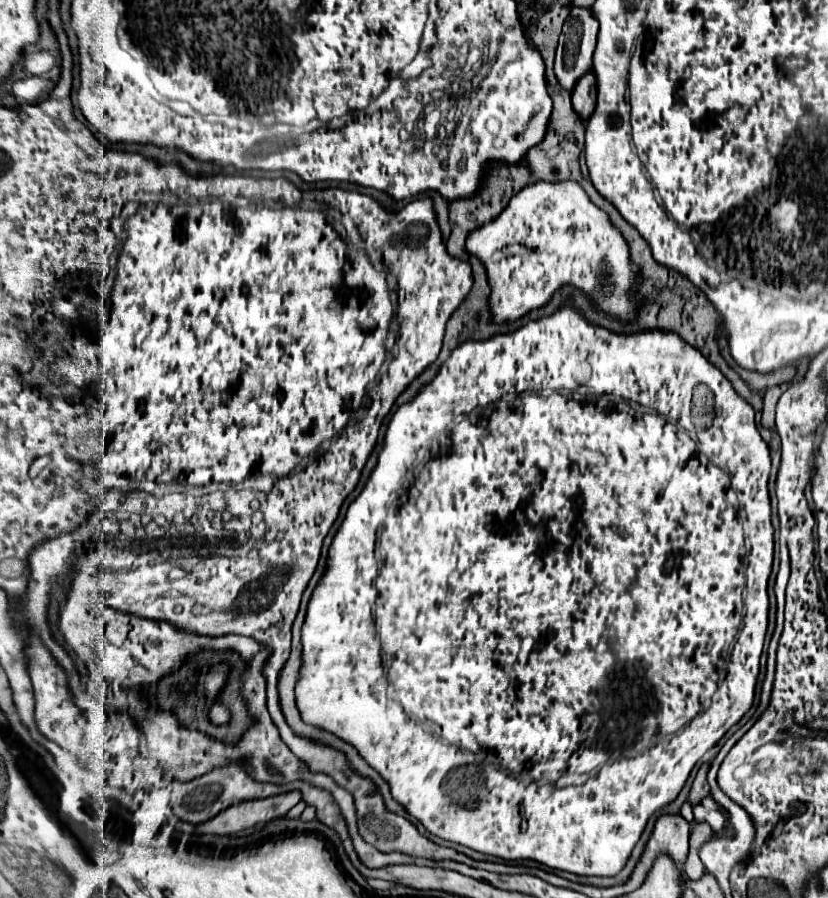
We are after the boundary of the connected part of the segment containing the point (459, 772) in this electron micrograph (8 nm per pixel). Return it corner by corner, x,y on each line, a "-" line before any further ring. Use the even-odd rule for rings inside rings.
563,305
555,315
543,317
537,321
529,321
527,325
523,325
521,329
517,329
513,333
495,335
495,339
487,339
487,343
463,343
463,347
457,347
451,353
447,363
441,367
439,375
417,395
417,399
399,407
399,411
393,415
393,419
387,425
387,431
385,431
383,449
379,453
377,465
371,471
371,477
369,477
366,487
350,504
353,505
355,513
367,509
367,511
375,511
373,517
379,517
383,513
385,505
391,503
391,507
387,509
385,521
383,523
379,521
381,527
379,525
365,527
365,521
359,521
359,527
357,527
357,521
345,519
341,524
341,529
337,531
331,547
329,547
327,569
325,569
323,577
319,579
319,583
311,595
303,624
303,669
301,669
297,689
295,689
301,719
307,725
329,731
331,735
339,737
341,741
353,745
359,751
359,755
389,783
393,799
399,801
407,809
409,815
419,819
429,833
433,833
445,841
459,843
459,845
471,847
479,853
493,855
499,859
531,859
531,861
537,861
549,869
569,871
575,875
599,875
599,877
617,875
625,867
625,863
631,855
631,849
639,841
641,831
645,829
645,823
649,821
649,817
655,811
659,811
663,805
671,803
679,795
691,769
703,757
703,753
707,749
711,749
749,711
749,707
753,703
755,683
757,683
757,675
759,675
759,657
763,651
763,629
767,631
767,611
769,611
767,579
771,575
771,563
773,563
771,501
769,501
769,493
767,493
769,471
771,471
769,447
757,431
753,407
735,393
729,379
717,367
711,367
711,363
707,363
707,359
703,359
703,355
699,351
695,351
693,347
687,347
679,339
679,335
667,335
661,331
645,331
645,333
635,333
635,335
609,333
607,329
601,329
601,327
587,323
571,305
-
581,361
589,361
589,365
593,369
591,379
585,385
585,389
573,379
573,371
-
699,383
707,385
715,395
715,411
717,411
715,421
717,421
717,425
715,425
713,433
707,431
707,435
697,439
697,433
695,433
695,427
693,427
691,415
689,415
689,405
691,405
693,389
-
683,429
687,431
687,435
689,433
695,435
695,441
701,443
705,453
701,453
701,447
697,443
691,445
691,443
679,441
679,433
-
715,455
723,457
721,467
713,465
711,459

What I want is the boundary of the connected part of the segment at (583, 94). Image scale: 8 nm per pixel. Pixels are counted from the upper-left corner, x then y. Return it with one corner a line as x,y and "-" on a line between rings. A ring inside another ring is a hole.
591,69
573,87
573,107
575,111
579,111
579,115
583,115
585,121
595,109
595,99
597,99
597,85
595,85
595,73

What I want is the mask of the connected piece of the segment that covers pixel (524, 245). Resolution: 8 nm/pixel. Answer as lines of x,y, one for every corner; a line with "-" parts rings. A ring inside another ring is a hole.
537,181
533,185
527,185
509,201
509,205
501,211
501,215
497,215
483,227
475,229
467,237
465,249
469,255
477,257
487,271
487,281
491,287
489,313
491,321
497,325
513,323
525,317
531,309
541,309
565,285
583,291
585,297
593,301
595,311
603,311
611,319
629,323
635,321
637,315
641,313
639,301
643,299
641,295
635,295
639,293
637,287
641,285
643,279
641,267
631,263
629,245
625,237
611,223
609,215
589,199
585,189
577,181
561,181
561,183

